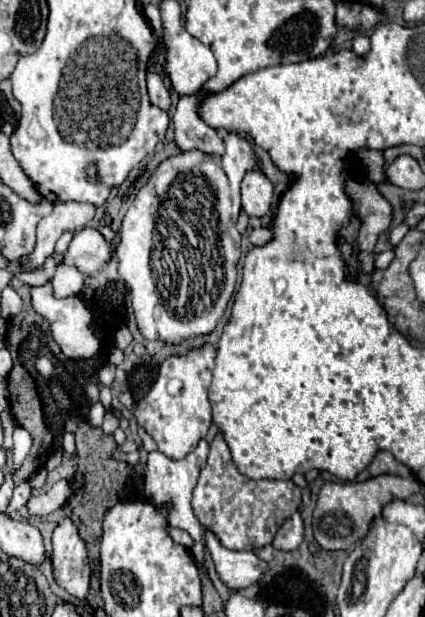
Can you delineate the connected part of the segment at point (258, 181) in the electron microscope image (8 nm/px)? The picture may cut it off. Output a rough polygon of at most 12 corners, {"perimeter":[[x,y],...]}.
{"perimeter":[[260,168],[242,180],[242,210],[262,218],[274,186]]}

